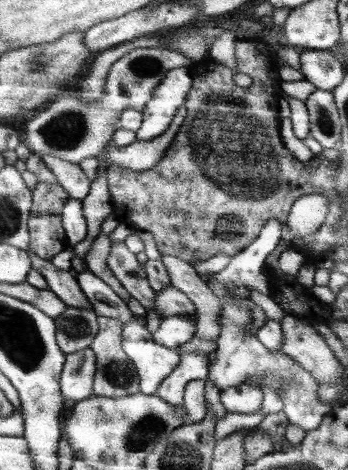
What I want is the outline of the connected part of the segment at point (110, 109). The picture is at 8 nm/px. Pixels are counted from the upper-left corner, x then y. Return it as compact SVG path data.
M168 48L133 49L118 59L106 73L105 92L100 99L82 102L78 91L57 96L46 109L32 115L27 121L24 143L33 154L59 157L74 164L98 157L106 145L113 143L120 127L118 121L122 110L134 108L142 111L166 73L172 69L189 67L192 63L192 59Z

